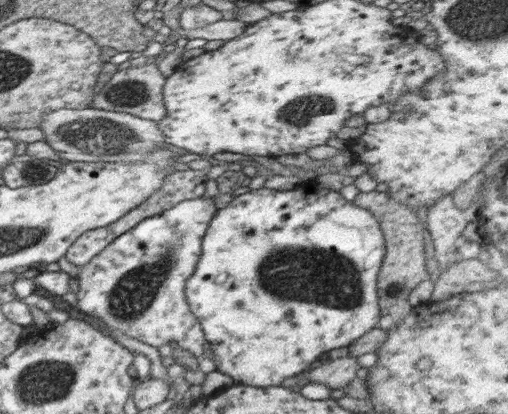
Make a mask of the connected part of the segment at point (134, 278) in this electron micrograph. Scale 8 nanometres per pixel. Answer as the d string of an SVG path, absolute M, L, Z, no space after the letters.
M215 197L184 200L172 206L170 211L159 213L150 219L144 219L134 229L122 233L116 241L106 246L96 257L86 265L81 266L77 275L79 291L78 304L75 309L88 315L98 317L107 326L120 331L124 335L135 337L152 347L177 343L194 355L202 355L206 343L200 322L188 305L185 285L187 279L194 273L202 243L210 221L216 213Z

